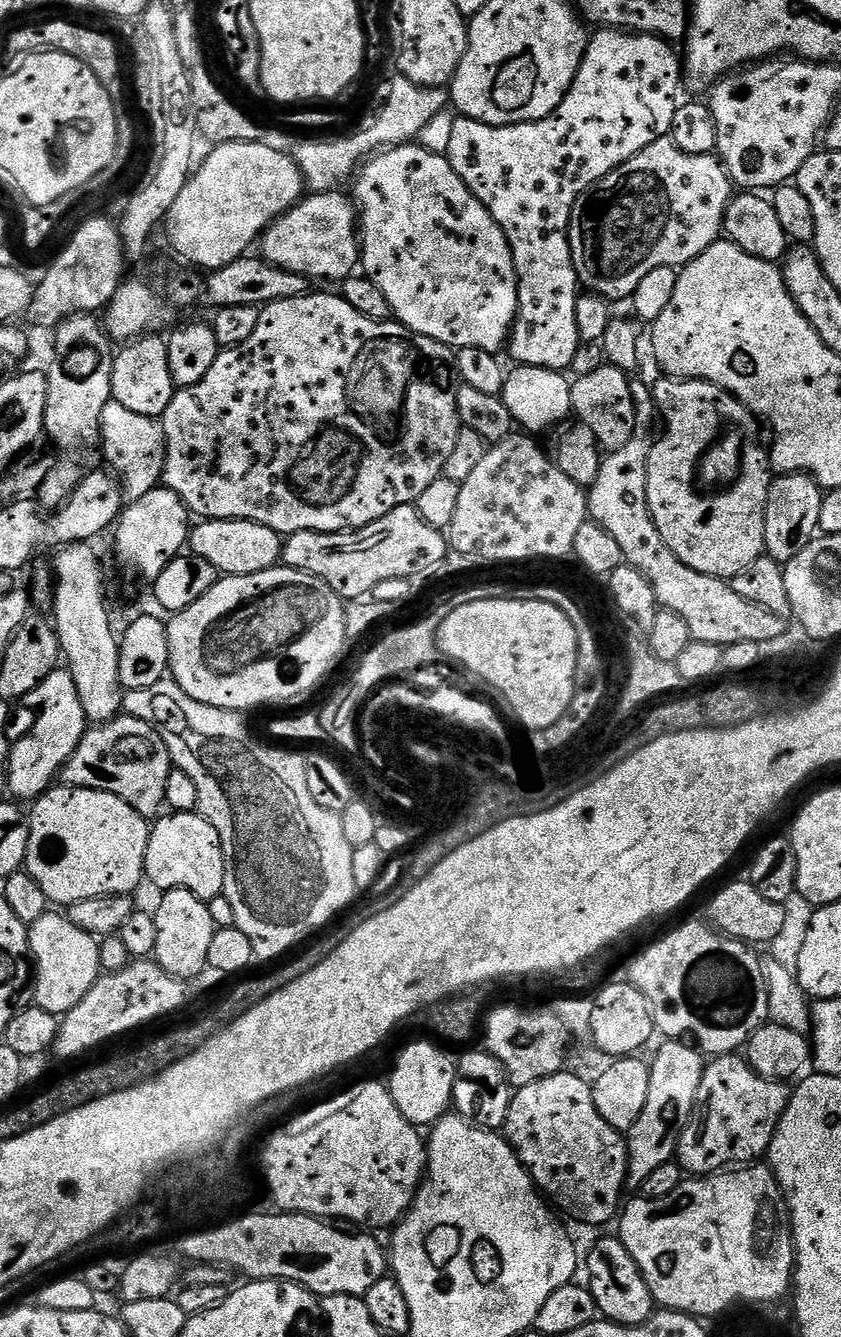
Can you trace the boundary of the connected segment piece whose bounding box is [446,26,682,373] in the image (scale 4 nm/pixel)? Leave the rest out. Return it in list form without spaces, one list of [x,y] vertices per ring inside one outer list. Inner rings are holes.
[[[607,26],[597,32],[600,33],[589,39],[570,90],[545,120],[494,128],[477,120],[457,118],[446,153],[458,178],[462,178],[478,202],[490,210],[494,222],[498,222],[506,234],[506,242],[512,251],[520,311],[512,323],[506,352],[516,359],[517,365],[542,367],[561,373],[571,369],[574,354],[582,342],[578,322],[574,322],[578,277],[568,241],[568,223],[574,202],[590,185],[606,178],[606,174],[634,158],[634,154],[665,139],[671,133],[674,114],[681,99],[682,60],[679,55],[676,57],[672,49],[675,47],[669,41],[643,32]]]

